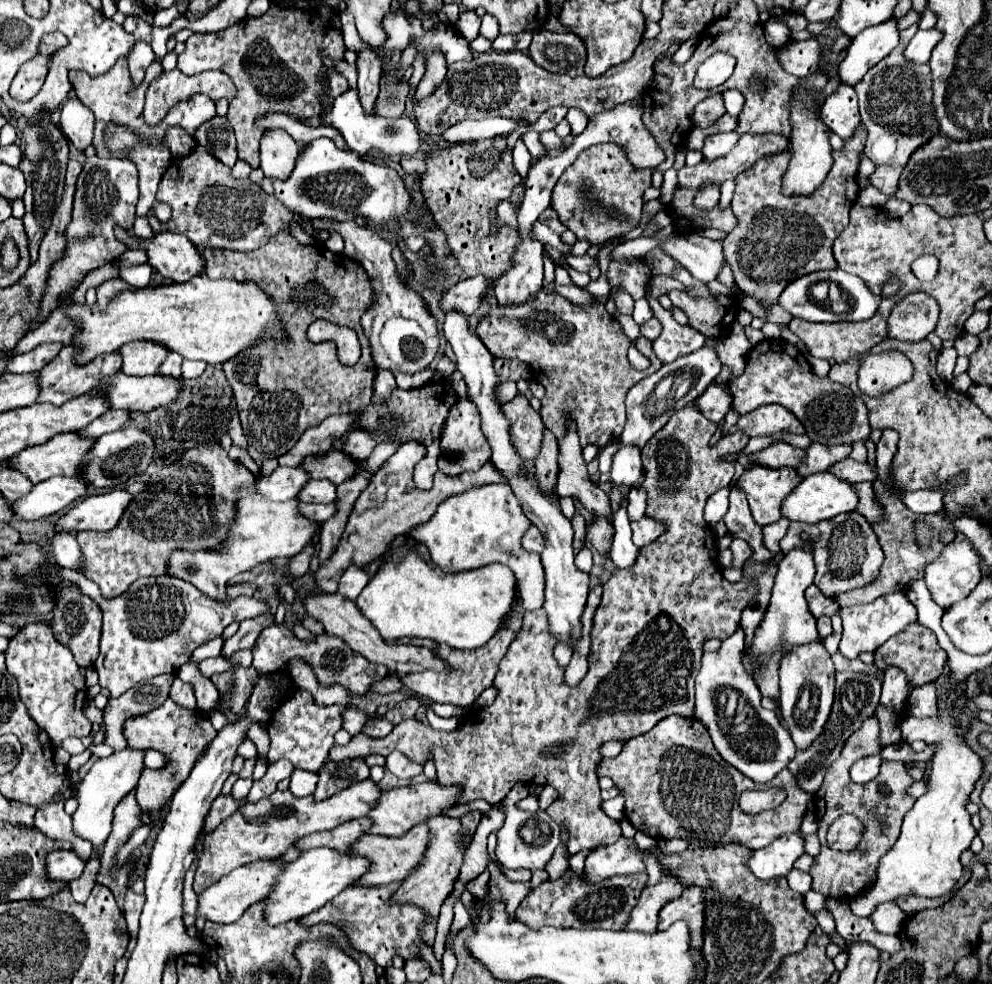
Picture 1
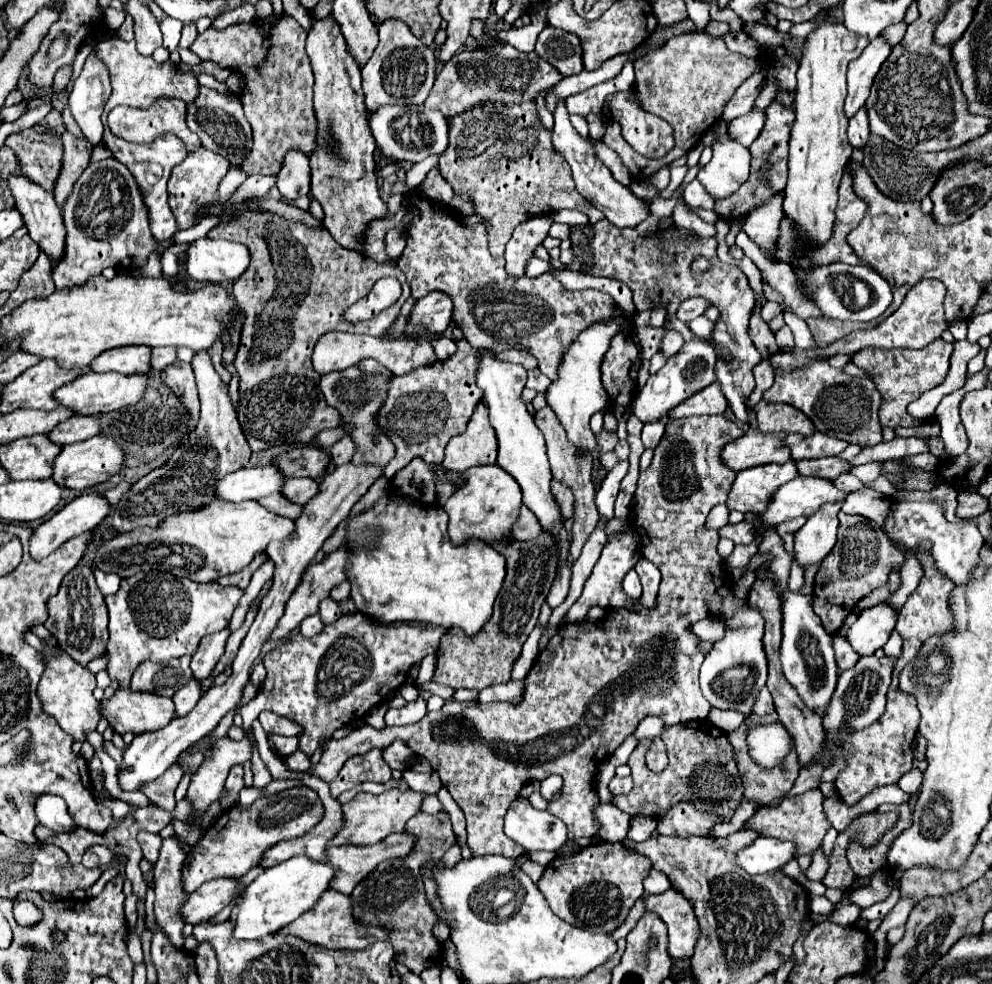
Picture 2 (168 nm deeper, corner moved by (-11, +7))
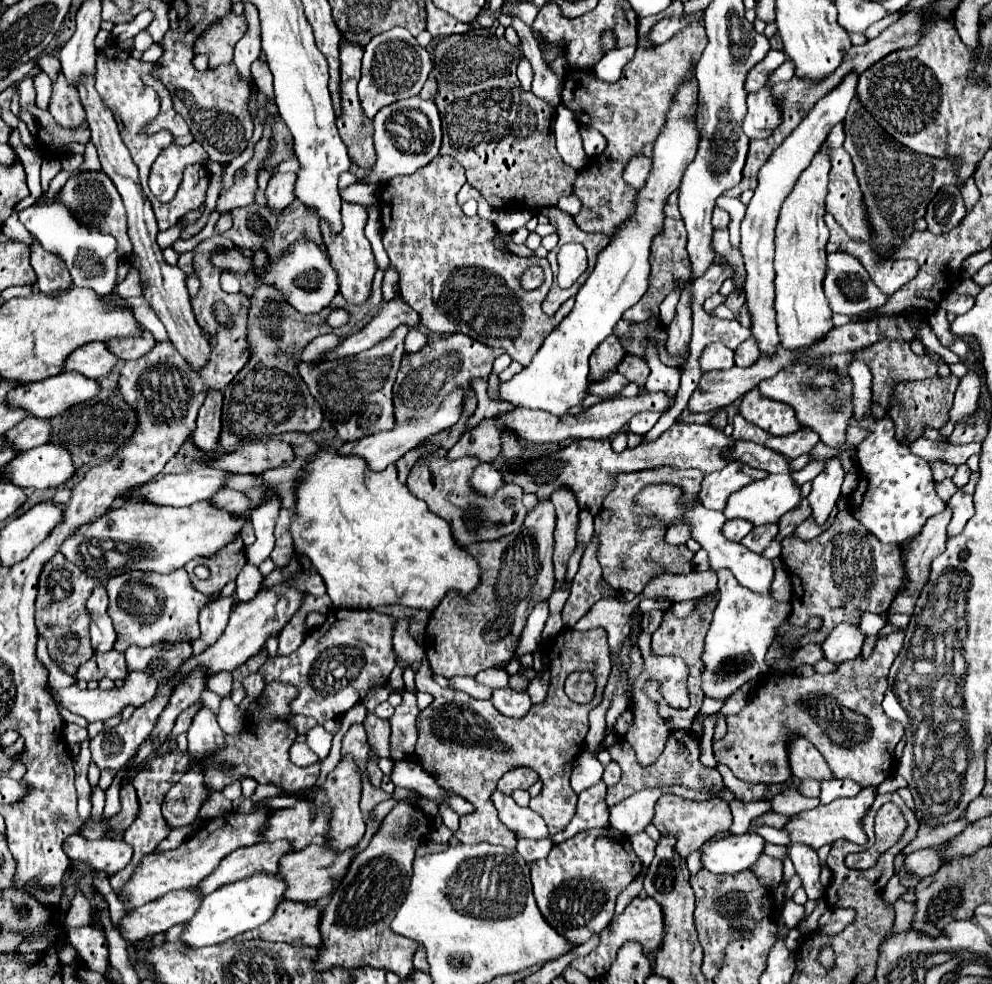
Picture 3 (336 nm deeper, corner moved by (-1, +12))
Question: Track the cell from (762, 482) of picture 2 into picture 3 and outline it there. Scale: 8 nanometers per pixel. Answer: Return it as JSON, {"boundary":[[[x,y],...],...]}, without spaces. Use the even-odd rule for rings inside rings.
{"boundary":[[[738,462],[726,464],[720,472],[706,474],[702,480],[702,492],[698,494],[698,502],[710,510],[724,510],[726,500],[732,492],[744,488],[746,484],[766,478],[768,472],[748,468]]]}

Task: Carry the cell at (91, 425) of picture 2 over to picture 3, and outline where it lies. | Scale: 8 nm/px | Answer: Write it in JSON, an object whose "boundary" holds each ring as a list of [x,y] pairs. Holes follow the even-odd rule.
{"boundary":[[[26,416],[26,420],[10,428],[10,432],[4,432],[4,438],[16,452],[26,452],[50,440],[50,424],[46,420]]]}

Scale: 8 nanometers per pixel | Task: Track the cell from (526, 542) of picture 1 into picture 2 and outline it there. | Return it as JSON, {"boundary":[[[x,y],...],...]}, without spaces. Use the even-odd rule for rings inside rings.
{"boundary":[[[522,505],[522,511],[520,511],[520,517],[514,525],[514,531],[512,531],[512,537],[516,537],[516,541],[530,541],[530,539],[536,539],[536,535],[542,533],[542,527],[536,519],[536,515]]]}

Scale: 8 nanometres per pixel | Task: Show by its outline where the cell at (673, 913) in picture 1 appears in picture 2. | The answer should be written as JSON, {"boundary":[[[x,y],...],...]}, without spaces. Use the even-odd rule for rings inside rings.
{"boundary":[[[672,887],[660,895],[648,895],[646,909],[654,911],[668,925],[670,957],[692,957],[696,941],[700,937],[700,925],[692,903]]]}

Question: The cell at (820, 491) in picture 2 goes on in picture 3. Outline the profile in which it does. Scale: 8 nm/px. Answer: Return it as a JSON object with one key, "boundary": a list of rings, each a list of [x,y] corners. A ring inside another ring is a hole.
{"boundary":[[[768,474],[766,478],[756,480],[754,484],[748,484],[740,492],[734,492],[734,496],[730,496],[730,500],[726,502],[724,516],[726,520],[744,518],[744,520],[750,520],[754,526],[760,526],[766,522],[778,522],[788,510],[796,508],[800,500],[802,500],[800,488],[794,486],[790,474]]]}

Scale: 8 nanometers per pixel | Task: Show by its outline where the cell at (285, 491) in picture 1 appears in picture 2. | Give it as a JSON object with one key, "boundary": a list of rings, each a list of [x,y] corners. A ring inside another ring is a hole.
{"boundary":[[[274,465],[244,467],[218,481],[216,497],[236,503],[244,499],[260,499],[272,493],[280,493],[280,485],[284,485],[284,481],[284,473],[280,473],[280,469]]]}

